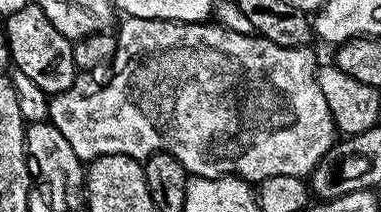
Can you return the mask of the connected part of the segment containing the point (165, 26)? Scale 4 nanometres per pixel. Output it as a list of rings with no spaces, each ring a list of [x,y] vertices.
[[[124,16],[117,25],[115,38],[115,54],[111,56],[107,78],[95,81],[96,74],[83,71],[64,93],[56,93],[50,98],[51,106],[47,116],[53,127],[65,135],[65,139],[73,147],[73,151],[85,163],[95,161],[101,154],[129,155],[140,163],[152,157],[154,153],[168,153],[185,167],[191,177],[242,177],[248,183],[258,183],[265,179],[273,179],[273,175],[293,175],[306,178],[320,159],[326,155],[337,140],[335,121],[329,111],[329,103],[325,103],[325,95],[321,95],[321,87],[315,74],[317,64],[311,49],[306,45],[281,47],[269,39],[260,37],[254,32],[238,33],[235,29],[226,29],[223,25],[211,25],[207,21],[162,21],[161,19],[141,19]]]

